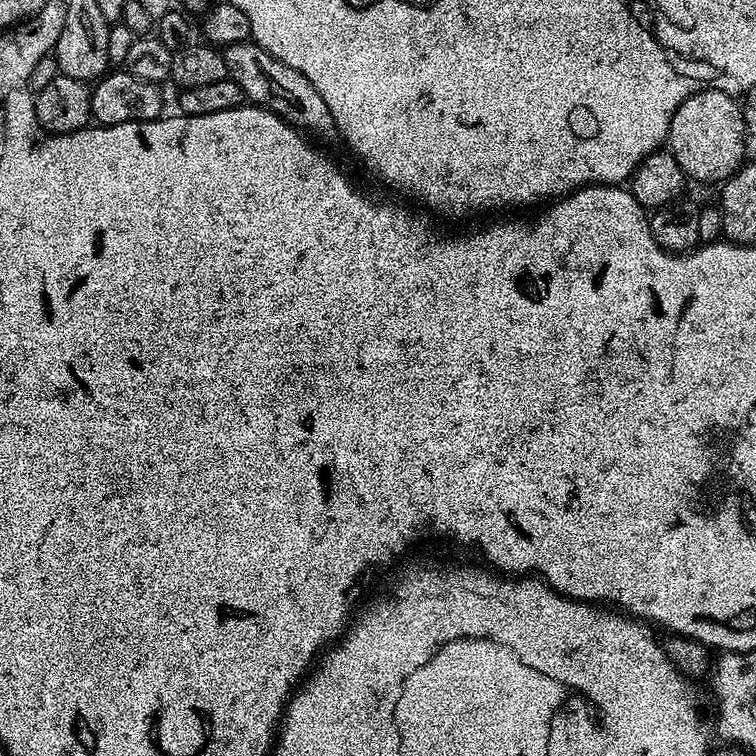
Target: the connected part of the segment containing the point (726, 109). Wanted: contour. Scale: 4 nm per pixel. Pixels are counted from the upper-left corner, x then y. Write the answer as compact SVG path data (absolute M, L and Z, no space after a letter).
M706 88L686 98L674 110L666 144L685 177L723 182L745 163L744 136L744 109L737 97L717 88Z

